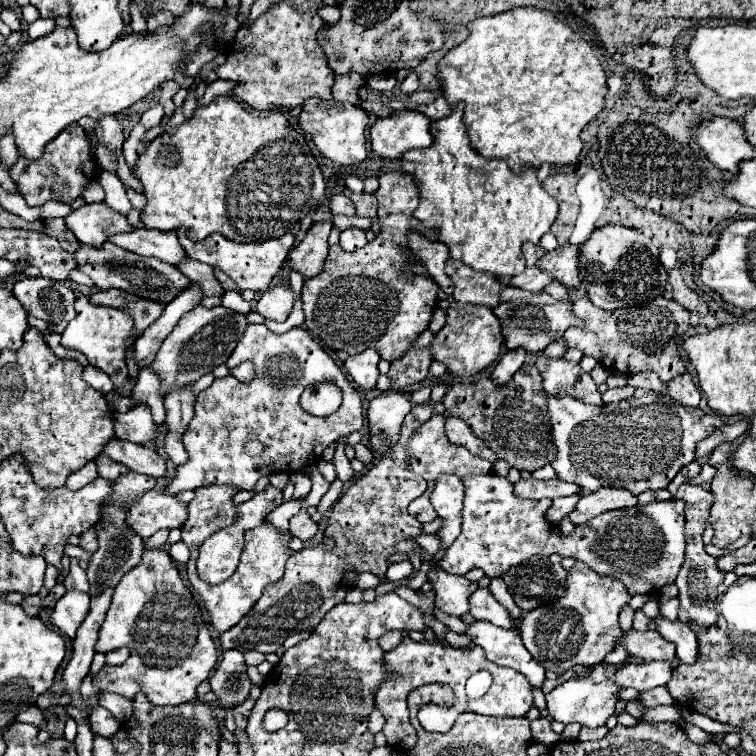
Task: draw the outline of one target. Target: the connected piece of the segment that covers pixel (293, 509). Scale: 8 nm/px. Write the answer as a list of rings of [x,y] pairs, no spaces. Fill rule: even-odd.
[[[289,500],[289,502],[283,502],[279,508],[275,508],[273,512],[267,514],[267,520],[277,526],[279,530],[287,530],[289,528],[289,520],[303,508],[303,502],[305,500]]]

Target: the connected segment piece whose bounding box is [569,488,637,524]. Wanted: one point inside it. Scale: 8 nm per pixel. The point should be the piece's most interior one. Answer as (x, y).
(592, 504)

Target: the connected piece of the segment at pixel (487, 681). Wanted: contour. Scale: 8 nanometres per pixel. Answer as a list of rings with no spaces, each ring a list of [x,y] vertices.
[[[407,636],[397,648],[385,652],[383,668],[387,668],[387,680],[383,680],[379,692],[375,692],[375,706],[383,712],[387,720],[383,732],[387,744],[395,752],[407,752],[417,744],[417,732],[409,722],[407,694],[419,686],[443,682],[449,684],[455,692],[455,702],[449,708],[436,704],[426,704],[420,708],[418,720],[429,732],[449,732],[457,716],[463,712],[477,712],[487,716],[525,716],[533,706],[531,684],[527,684],[527,678],[511,668],[491,664],[483,656],[483,648],[479,646],[471,646],[469,650],[457,650],[451,646],[441,646],[439,642],[413,642]]]

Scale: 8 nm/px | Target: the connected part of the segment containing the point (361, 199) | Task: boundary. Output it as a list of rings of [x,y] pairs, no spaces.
[[[345,188],[345,194],[355,202],[355,208],[357,208],[357,214],[359,214],[359,216],[371,216],[371,218],[375,218],[377,200],[375,200],[373,194],[365,194],[365,192],[355,194],[355,192],[351,192],[351,190],[347,190],[347,188]]]

